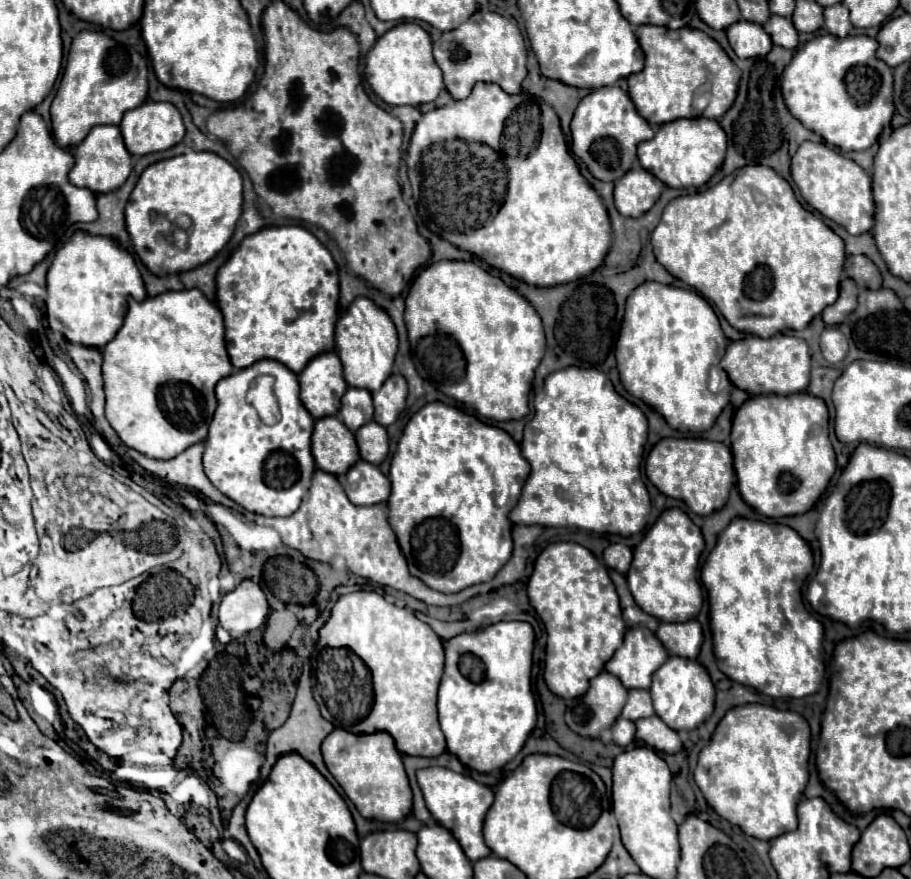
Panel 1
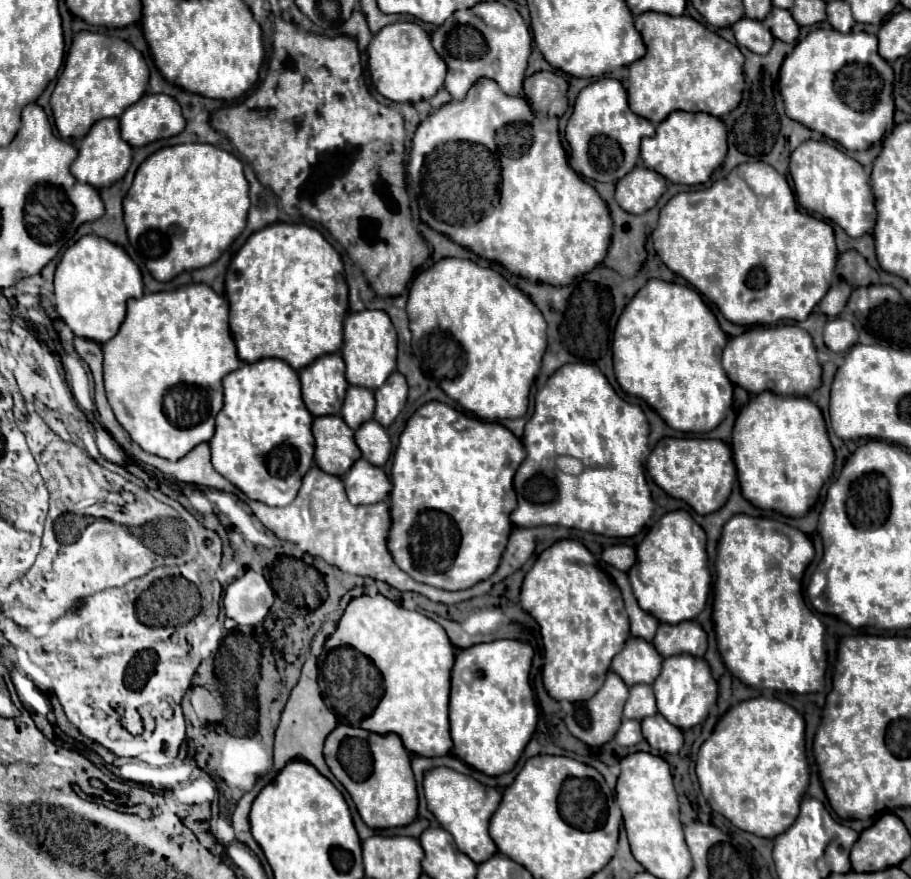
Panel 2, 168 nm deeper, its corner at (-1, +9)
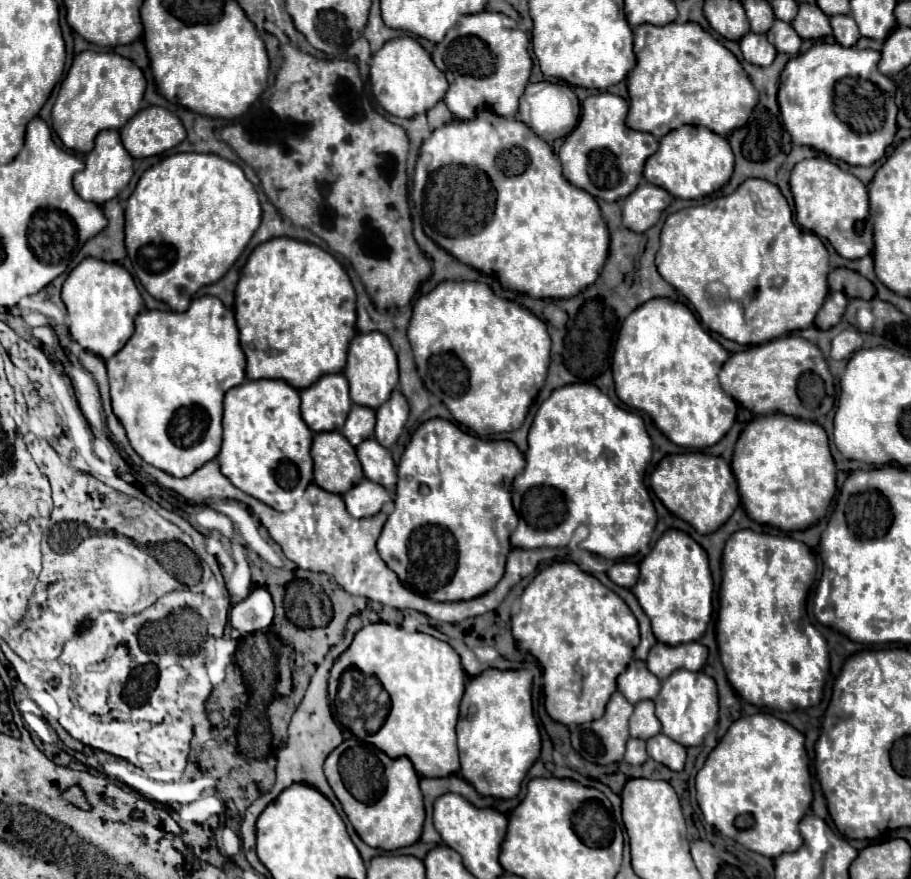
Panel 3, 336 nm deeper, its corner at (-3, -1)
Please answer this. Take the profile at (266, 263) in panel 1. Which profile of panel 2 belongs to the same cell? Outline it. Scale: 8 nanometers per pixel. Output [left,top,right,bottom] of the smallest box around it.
[226,223,348,371]

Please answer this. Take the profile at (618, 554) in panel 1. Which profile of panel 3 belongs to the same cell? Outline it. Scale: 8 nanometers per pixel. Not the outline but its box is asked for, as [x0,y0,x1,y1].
[608,561,638,589]

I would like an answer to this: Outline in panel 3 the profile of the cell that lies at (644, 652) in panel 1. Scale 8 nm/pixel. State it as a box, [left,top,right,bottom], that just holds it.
[618,661,660,705]

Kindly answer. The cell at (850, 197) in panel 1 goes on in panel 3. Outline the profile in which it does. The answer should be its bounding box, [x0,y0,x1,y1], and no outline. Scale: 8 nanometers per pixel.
[790,159,872,259]

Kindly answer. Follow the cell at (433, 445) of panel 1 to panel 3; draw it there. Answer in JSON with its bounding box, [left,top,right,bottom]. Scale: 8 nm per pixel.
[378,419,524,601]

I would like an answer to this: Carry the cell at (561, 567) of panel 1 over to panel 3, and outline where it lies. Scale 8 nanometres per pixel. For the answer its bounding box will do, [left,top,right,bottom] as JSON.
[512,563,640,725]

